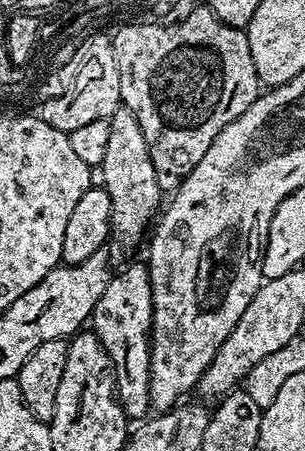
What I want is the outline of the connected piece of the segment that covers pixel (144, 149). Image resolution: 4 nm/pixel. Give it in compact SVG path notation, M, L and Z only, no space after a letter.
M122 106L109 121L110 136L104 153L104 162L100 165L100 173L102 172L100 184L106 189L108 198L112 198L110 235L122 244L136 244L142 235L143 238L147 235L148 229L159 215L164 204L164 193L157 181L152 159L149 157L148 142L145 141L144 133L133 114Z

